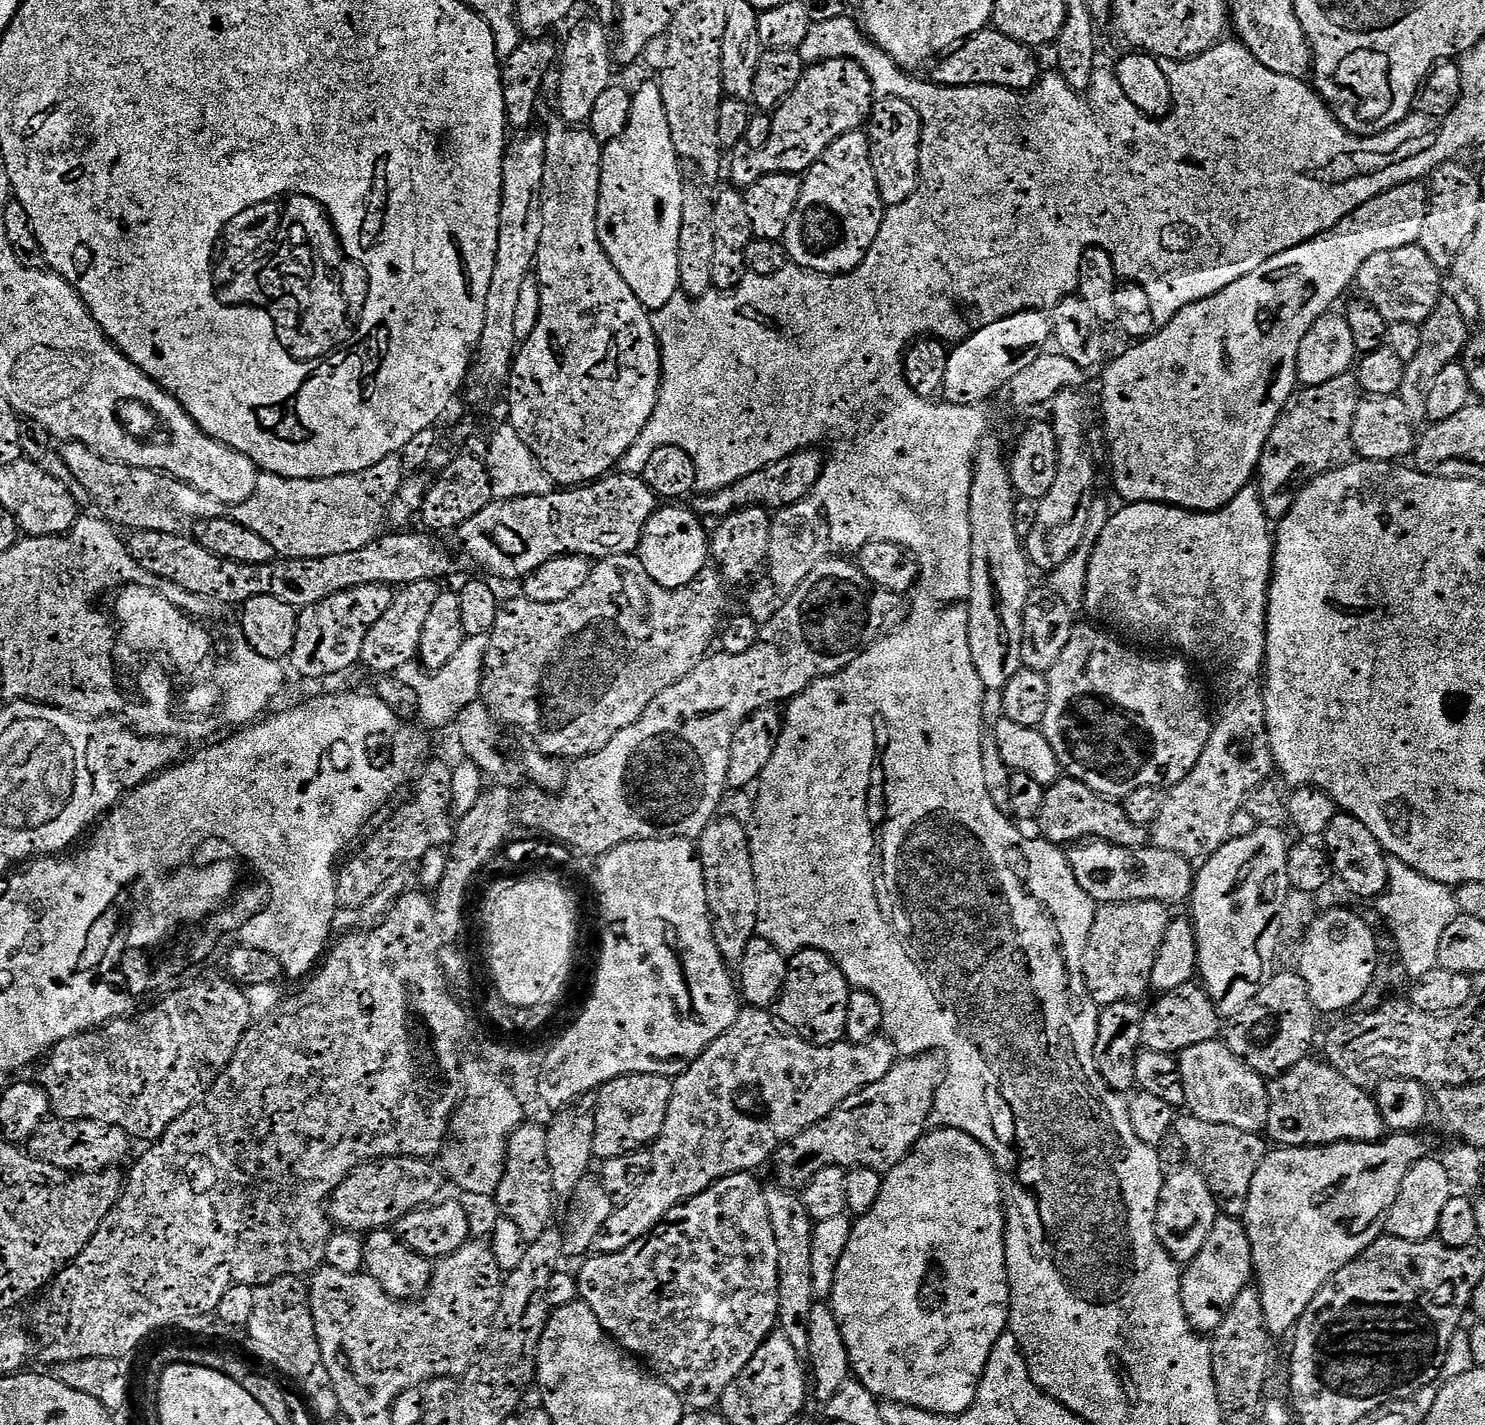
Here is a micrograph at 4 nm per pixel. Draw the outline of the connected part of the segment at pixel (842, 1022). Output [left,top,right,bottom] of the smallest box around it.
[778,948,849,1044]

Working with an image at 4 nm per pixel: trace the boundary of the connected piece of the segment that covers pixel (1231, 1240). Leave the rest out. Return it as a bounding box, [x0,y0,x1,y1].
[1180,1215,1253,1330]

